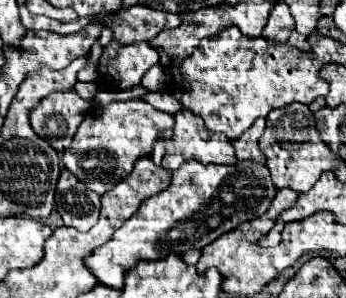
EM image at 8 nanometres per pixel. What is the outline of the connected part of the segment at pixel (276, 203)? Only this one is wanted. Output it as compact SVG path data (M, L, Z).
M284 188L278 190L277 195L273 199L268 211L263 215L268 221L270 221L270 225L274 223L280 214L295 205L298 199L298 193L290 188Z

